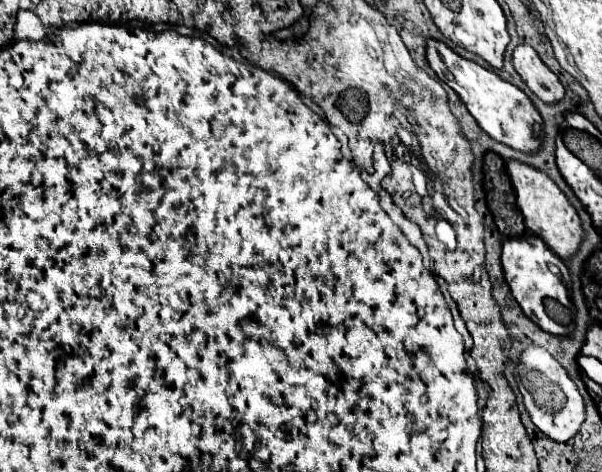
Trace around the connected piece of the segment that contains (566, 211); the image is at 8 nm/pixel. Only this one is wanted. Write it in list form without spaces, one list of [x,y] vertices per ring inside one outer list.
[[[507,162],[507,166],[509,166],[511,182],[517,194],[517,206],[525,218],[527,230],[539,236],[547,244],[549,250],[559,254],[561,260],[569,260],[579,250],[579,244],[583,242],[583,228],[581,228],[581,220],[575,208],[569,204],[567,196],[559,190],[555,182],[551,182],[547,174],[535,168],[527,168],[519,162]]]

